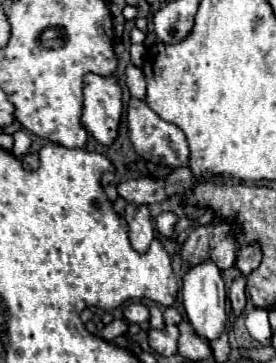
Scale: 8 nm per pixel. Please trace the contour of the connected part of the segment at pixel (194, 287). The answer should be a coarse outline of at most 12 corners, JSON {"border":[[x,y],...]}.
{"border":[[213,263],[187,271],[183,307],[191,329],[215,341],[227,321],[225,287]]}

